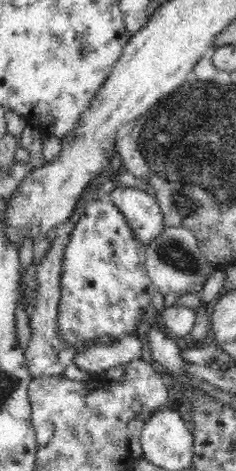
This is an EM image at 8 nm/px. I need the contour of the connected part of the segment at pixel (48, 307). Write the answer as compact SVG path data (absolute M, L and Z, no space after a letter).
M67 219L63 223L56 225L46 236L45 239L51 243L51 247L40 260L35 270L35 284L37 284L37 299L35 299L34 313L29 318L32 328L32 337L25 352L25 359L31 377L59 376L63 374L66 367L73 363L77 350L67 346L57 330L58 307L61 299L61 267L63 252L70 238L71 230L75 227L73 219Z

